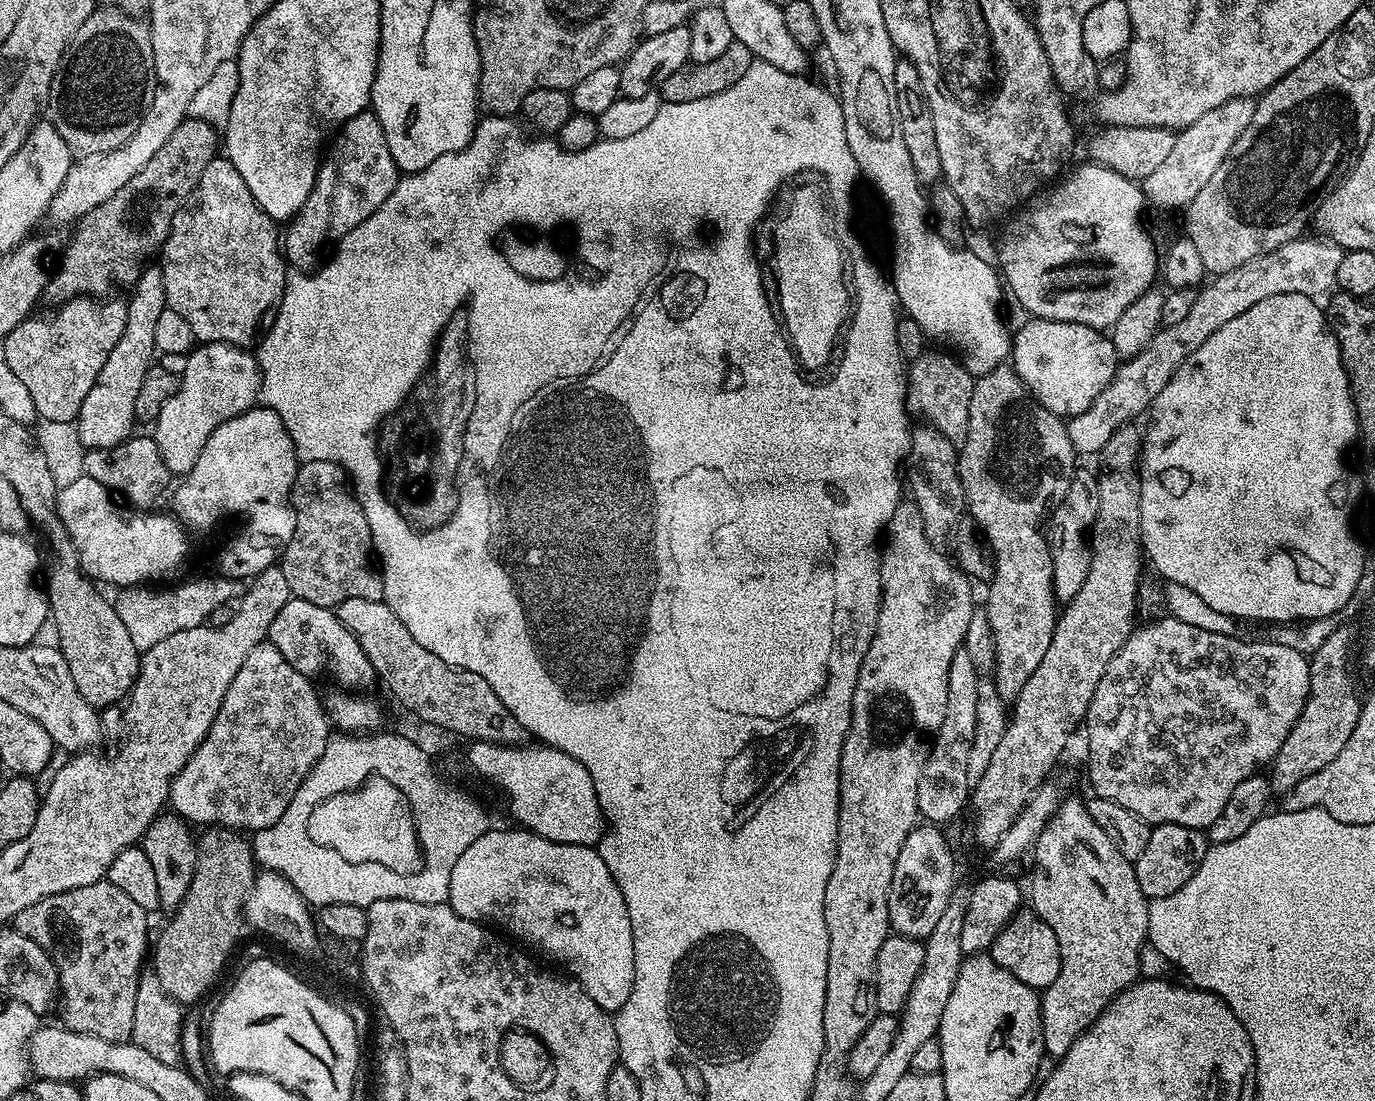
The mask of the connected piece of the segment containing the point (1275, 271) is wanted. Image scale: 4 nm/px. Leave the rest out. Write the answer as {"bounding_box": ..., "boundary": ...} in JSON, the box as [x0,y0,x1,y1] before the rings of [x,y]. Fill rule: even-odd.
{"bounding_box":[1160,238,1345,360],"boundary":[[[1327,238],[1308,239],[1291,240],[1278,246],[1278,250],[1270,250],[1270,254],[1242,262],[1238,270],[1212,276],[1197,291],[1190,314],[1186,314],[1182,322],[1174,322],[1174,326],[1160,330],[1164,350],[1185,360],[1190,354],[1194,354],[1194,350],[1198,350],[1198,346],[1202,346],[1202,342],[1206,342],[1206,338],[1210,338],[1210,334],[1214,334],[1214,330],[1222,330],[1222,326],[1226,326],[1230,318],[1238,318],[1238,314],[1250,310],[1250,306],[1262,302],[1262,298],[1274,298],[1274,294],[1302,294],[1320,298],[1320,295],[1323,297],[1331,293],[1336,288],[1338,265],[1342,262],[1345,249]]]}

